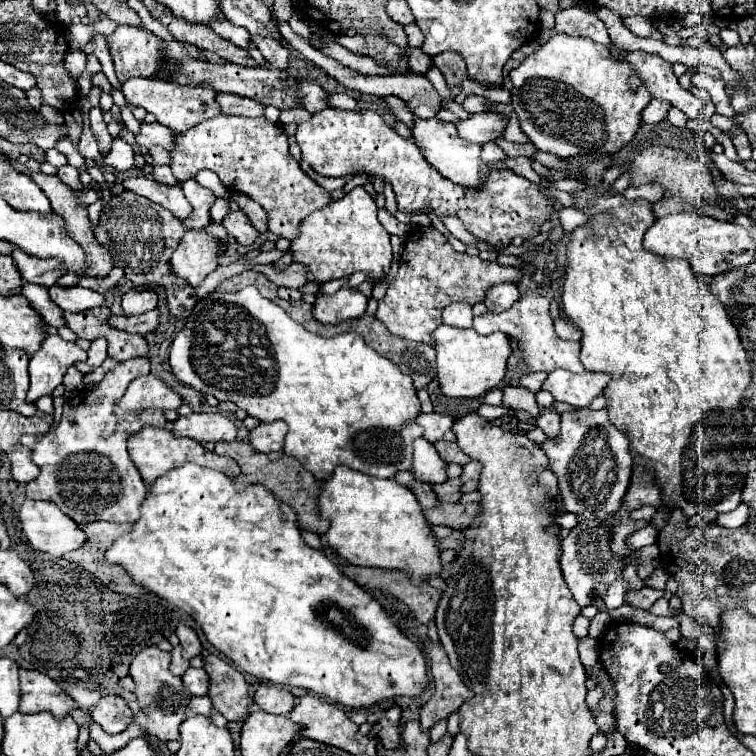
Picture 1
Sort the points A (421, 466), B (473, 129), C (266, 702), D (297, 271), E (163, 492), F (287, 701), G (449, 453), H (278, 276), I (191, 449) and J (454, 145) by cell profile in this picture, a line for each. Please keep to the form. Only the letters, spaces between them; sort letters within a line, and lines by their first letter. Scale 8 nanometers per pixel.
A
B
C F
D H
E
G
I
J

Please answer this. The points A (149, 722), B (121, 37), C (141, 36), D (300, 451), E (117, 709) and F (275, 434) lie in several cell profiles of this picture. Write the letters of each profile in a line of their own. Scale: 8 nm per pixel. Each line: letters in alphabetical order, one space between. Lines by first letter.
A
B C
D
E
F

